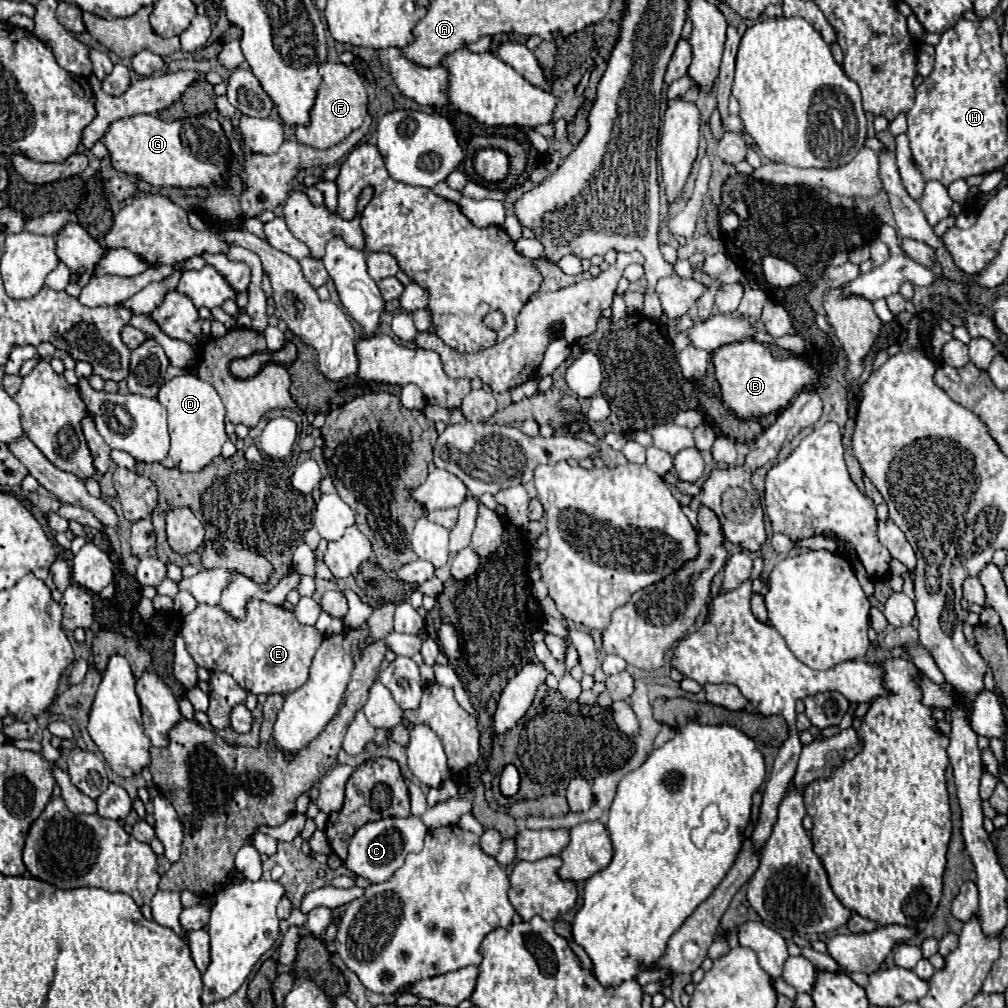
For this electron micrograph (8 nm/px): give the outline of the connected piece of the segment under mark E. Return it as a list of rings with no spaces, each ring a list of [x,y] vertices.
[[[251,600],[247,604],[243,622],[233,620],[221,606],[199,604],[185,616],[181,636],[197,666],[211,672],[227,672],[243,690],[253,694],[289,694],[301,688],[315,650],[323,642],[315,626],[303,626],[293,612],[263,600]]]

